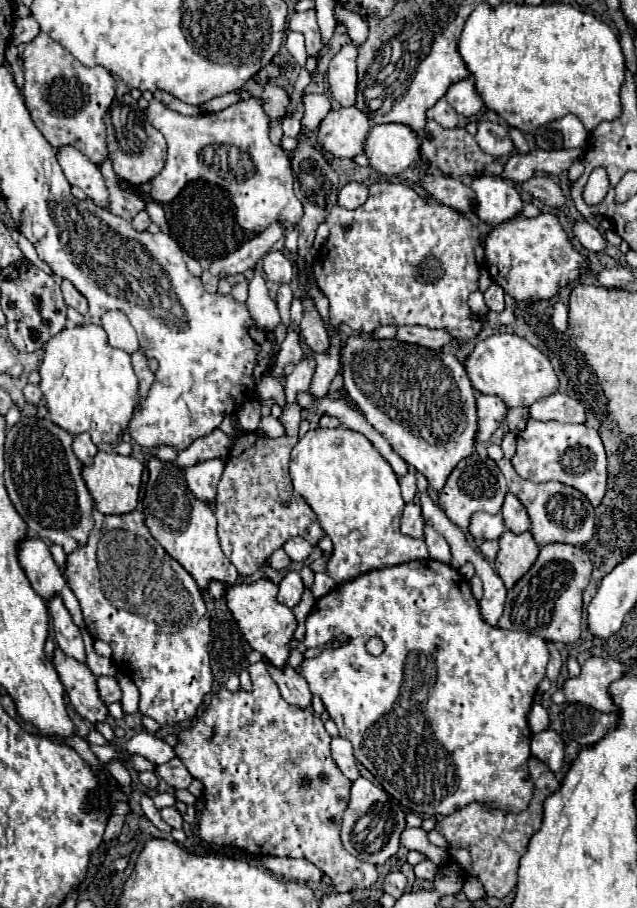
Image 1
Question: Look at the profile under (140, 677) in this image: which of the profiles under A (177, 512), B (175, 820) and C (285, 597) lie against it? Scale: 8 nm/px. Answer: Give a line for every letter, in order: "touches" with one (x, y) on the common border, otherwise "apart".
A: touches (170, 555)
B: apart
C: apart

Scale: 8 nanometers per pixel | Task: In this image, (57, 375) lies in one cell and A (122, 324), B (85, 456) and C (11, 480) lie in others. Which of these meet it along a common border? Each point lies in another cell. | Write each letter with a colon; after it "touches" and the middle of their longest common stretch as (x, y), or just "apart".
A: touches (109, 342)
B: touches (89, 435)
C: touches (60, 426)

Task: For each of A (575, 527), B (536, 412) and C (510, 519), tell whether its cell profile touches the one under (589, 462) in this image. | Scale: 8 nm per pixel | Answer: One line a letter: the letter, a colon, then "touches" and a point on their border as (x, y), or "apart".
A: touches (550, 481)
B: touches (556, 420)
C: apart

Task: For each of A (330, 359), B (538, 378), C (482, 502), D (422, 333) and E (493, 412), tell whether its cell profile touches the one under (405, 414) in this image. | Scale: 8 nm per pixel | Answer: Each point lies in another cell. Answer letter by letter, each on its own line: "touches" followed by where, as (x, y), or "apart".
A: touches (339, 352)
B: touches (469, 377)
C: touches (454, 467)
D: touches (417, 344)
E: touches (476, 422)

